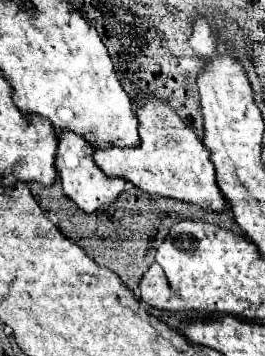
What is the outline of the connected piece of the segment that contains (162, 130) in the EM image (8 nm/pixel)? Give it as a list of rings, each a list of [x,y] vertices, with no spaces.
[[[138,94],[134,98],[134,114],[140,124],[142,144],[138,148],[94,148],[94,162],[106,176],[118,176],[132,182],[136,188],[148,194],[162,194],[182,202],[198,204],[204,210],[218,212],[226,206],[222,192],[218,190],[214,164],[210,162],[210,150],[202,140],[184,124],[178,112],[156,98],[154,94]]]

